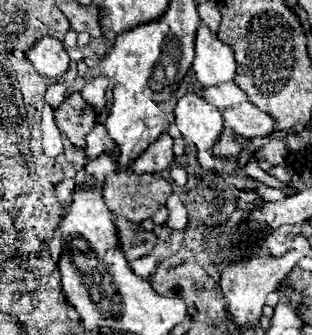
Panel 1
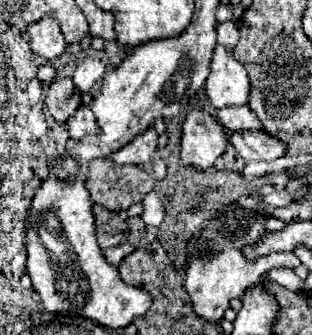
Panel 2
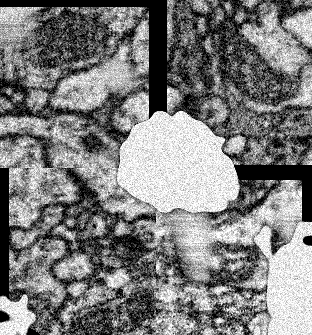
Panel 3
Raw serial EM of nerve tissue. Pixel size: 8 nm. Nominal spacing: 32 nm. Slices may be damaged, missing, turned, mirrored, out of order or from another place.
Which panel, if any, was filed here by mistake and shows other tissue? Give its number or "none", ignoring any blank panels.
none

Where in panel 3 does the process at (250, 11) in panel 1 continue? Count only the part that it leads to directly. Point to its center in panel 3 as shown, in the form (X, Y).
(78, 32)

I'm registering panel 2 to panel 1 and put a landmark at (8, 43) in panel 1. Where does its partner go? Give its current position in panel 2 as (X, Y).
(6, 18)

